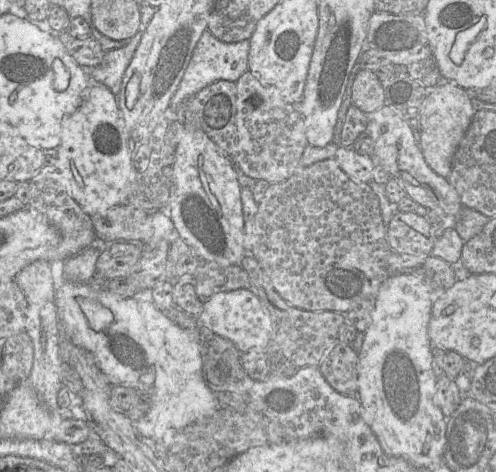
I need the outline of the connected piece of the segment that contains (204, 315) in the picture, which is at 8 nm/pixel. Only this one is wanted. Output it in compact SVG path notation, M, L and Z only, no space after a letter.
M251 287L213 295L205 301L197 320L217 336L231 341L241 353L266 352L272 340L273 326L269 312Z

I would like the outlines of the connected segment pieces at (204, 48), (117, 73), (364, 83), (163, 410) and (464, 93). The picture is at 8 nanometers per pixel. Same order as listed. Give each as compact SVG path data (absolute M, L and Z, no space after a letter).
M206 29L197 42L191 60L173 95L170 105L171 112L175 113L189 98L216 81L225 80L236 83L248 70L249 47L249 40L225 43L218 40Z
M139 28L125 46L106 51L100 65L87 69L90 81L106 86L115 96L118 96L124 73L134 56L142 35L142 29Z
M360 70L352 86L352 104L366 115L385 105L384 85L369 70Z
M65 281L55 291L55 304L60 328L70 341L92 354L99 369L109 383L131 387L151 399L149 412L137 422L137 434L159 440L168 433L177 432L213 415L218 409L216 394L203 379L202 348L186 330L173 322L164 312L148 300L116 296L108 289L95 289L89 283Z
M442 81L434 88L428 89L430 89L430 92L419 115L421 152L428 166L439 176L447 178L452 170L455 152L470 126L475 110L471 103L471 94L469 91L452 82Z

